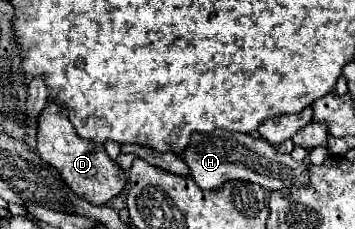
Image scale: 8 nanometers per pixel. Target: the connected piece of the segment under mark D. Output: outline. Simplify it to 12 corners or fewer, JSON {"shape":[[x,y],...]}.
{"shape":[[48,102],[36,152],[92,204],[122,192],[124,170]]}

